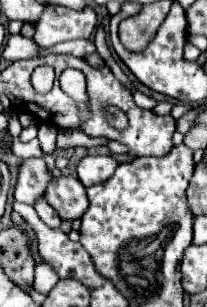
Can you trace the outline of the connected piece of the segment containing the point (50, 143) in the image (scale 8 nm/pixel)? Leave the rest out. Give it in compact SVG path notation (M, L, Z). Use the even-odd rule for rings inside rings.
M46 123L38 125L38 141L40 141L40 147L46 155L50 155L56 149L56 135L58 135L56 127L46 125Z

